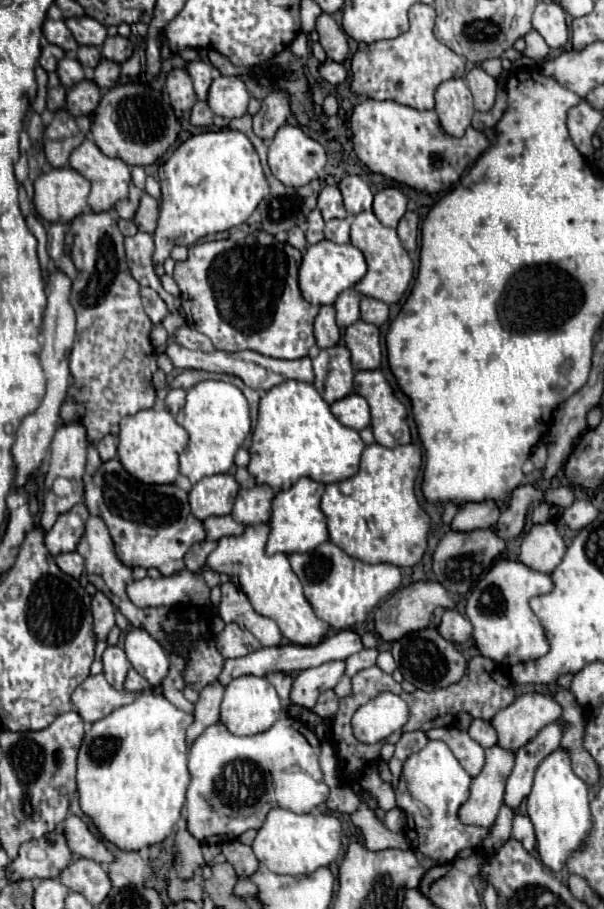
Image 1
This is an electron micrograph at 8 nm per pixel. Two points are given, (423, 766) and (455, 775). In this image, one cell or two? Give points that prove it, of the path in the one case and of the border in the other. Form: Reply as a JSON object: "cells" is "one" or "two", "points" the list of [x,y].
{"cells":"one","points":[[439,770]]}

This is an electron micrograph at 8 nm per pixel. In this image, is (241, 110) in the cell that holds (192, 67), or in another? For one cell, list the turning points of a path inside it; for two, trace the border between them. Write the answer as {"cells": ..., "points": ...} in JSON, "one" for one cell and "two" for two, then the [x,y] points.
{"cells":"two","points":[[207,101],[209,88],[211,87],[211,84],[213,83],[215,76]]}

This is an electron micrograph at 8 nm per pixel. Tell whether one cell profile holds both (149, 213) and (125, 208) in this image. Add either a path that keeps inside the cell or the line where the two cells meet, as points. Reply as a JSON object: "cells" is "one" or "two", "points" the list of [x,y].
{"cells":"two","points":[[133,221],[133,218],[135,217],[135,214],[137,213],[140,204],[142,191]]}

